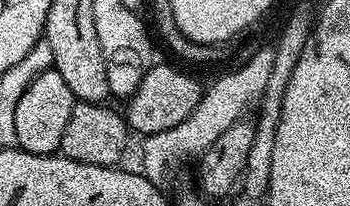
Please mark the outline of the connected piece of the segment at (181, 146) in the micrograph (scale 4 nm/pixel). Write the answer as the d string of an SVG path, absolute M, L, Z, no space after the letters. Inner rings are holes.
M273 48L258 49L250 58L246 65L239 67L235 73L226 73L223 77L218 77L209 86L205 86L202 100L195 110L182 123L176 124L166 131L158 134L148 134L141 138L142 142L142 166L140 172L143 177L147 177L153 185L166 187L166 184L178 173L178 168L186 160L197 158L203 149L216 143L232 123L243 120L247 116L246 108L253 106L262 92L268 87L268 79L272 75L274 66Z

